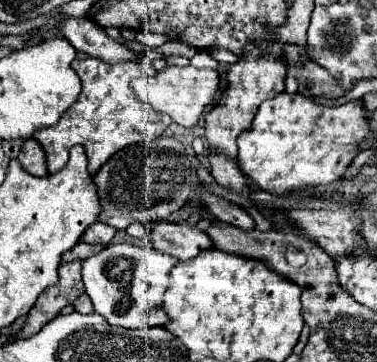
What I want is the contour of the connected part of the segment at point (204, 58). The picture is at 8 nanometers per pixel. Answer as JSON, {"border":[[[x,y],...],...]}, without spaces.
{"border":[[[198,51],[198,53],[190,59],[190,63],[192,63],[194,67],[210,67],[210,69],[216,69],[216,67],[218,67],[218,61],[212,59],[210,53],[204,53],[204,51]]]}

